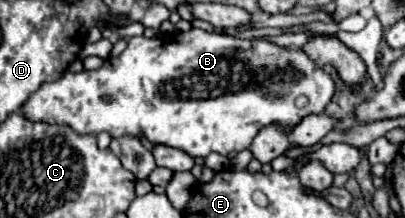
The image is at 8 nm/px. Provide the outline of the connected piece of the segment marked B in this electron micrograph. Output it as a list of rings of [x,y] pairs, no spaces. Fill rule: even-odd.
[[[198,28],[184,32],[184,42],[180,36],[180,32],[174,32],[158,34],[154,38],[130,38],[120,58],[108,58],[98,70],[84,70],[80,74],[66,72],[60,80],[44,84],[28,98],[22,112],[30,120],[68,124],[78,134],[100,134],[106,130],[112,138],[118,138],[126,134],[138,136],[140,130],[144,130],[152,144],[174,146],[192,158],[206,158],[210,152],[228,156],[230,152],[246,150],[252,138],[270,124],[278,124],[282,130],[292,130],[302,118],[322,114],[334,96],[336,88],[332,76],[302,48],[294,50],[260,38],[238,38],[230,34],[220,42],[220,34],[210,34]],[[298,96],[308,98],[304,108],[296,106]]]

